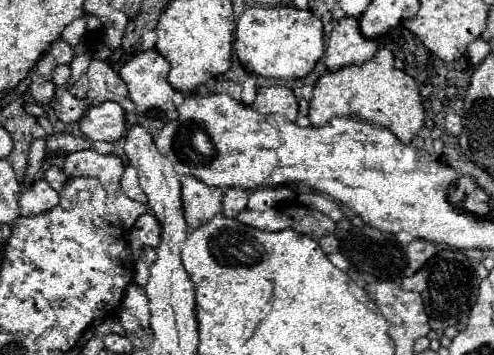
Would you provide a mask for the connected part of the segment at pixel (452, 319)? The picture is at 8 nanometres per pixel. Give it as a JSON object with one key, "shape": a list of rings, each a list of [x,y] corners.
{"shape":[[[439,246],[437,252],[425,262],[425,268],[419,268],[415,274],[405,278],[401,282],[401,288],[419,292],[425,304],[425,312],[431,318],[431,330],[445,330],[449,326],[455,326],[461,316],[467,316],[471,312],[477,294],[477,278],[473,274],[471,260],[461,250],[451,246]]]}

